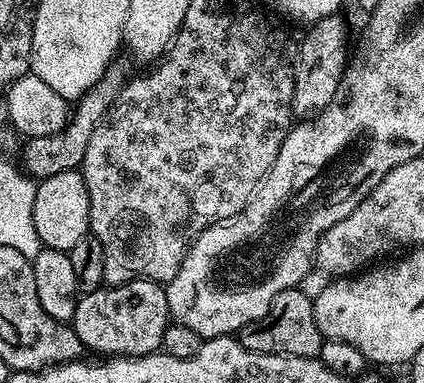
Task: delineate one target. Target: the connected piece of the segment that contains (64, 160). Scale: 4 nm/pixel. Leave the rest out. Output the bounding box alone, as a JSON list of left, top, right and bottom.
[20,63,128,179]

